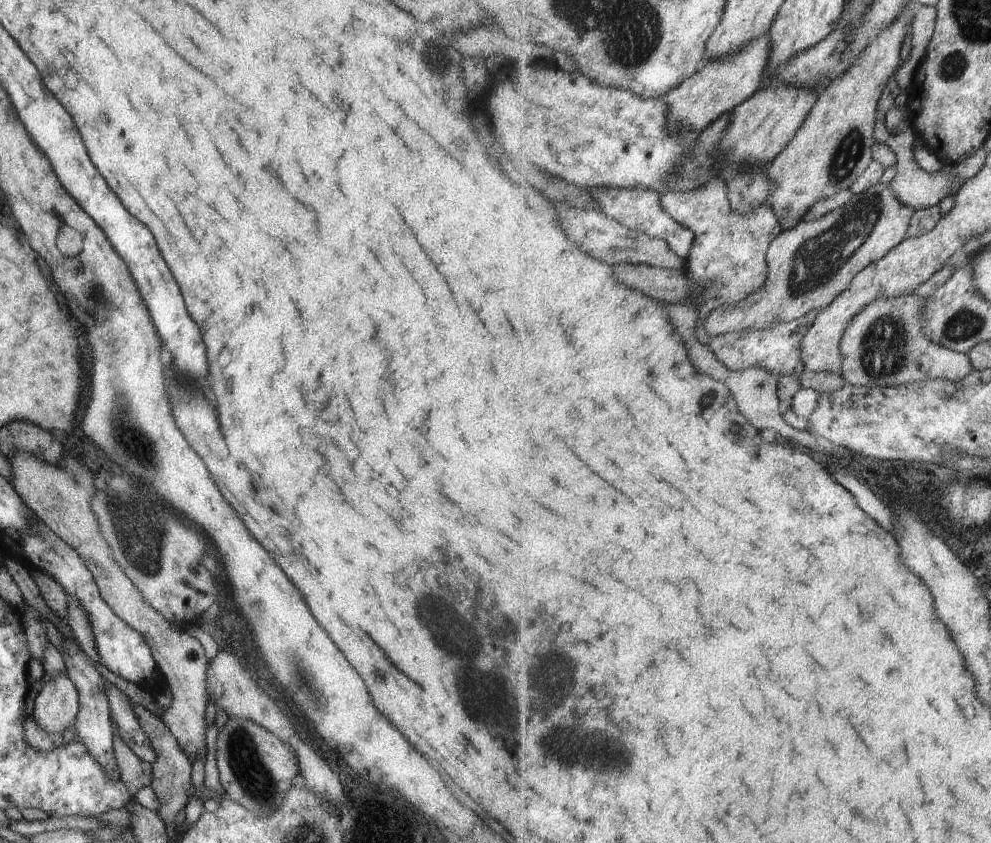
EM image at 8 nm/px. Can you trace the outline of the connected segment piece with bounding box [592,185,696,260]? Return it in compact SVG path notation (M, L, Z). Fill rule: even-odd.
M641 185L635 189L621 187L601 187L592 191L594 201L598 204L599 212L609 215L617 222L636 230L637 233L648 234L656 239L665 239L673 251L687 260L695 244L696 234L684 224L677 222L663 206L661 196L653 189Z

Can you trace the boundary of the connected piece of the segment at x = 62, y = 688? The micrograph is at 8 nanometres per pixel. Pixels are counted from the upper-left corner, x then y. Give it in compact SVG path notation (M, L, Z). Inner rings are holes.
M59 673L47 682L42 682L37 696L32 706L31 718L35 720L37 726L47 731L47 734L62 734L65 729L74 726L78 707L78 694L75 685L69 680L65 673Z

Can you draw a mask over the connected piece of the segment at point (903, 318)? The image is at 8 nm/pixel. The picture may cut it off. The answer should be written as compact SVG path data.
M915 294L881 299L867 305L854 318L851 326L845 331L844 340L841 343L844 358L841 374L849 384L864 387L896 387L931 379L957 382L967 378L975 370L968 354L937 344L928 335L924 323L925 305L928 300L924 296Z

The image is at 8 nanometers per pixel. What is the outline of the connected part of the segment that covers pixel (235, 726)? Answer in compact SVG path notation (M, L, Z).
M228 717L225 726L216 736L215 760L224 798L240 804L256 815L267 815L280 805L288 788L292 786L291 780L299 773L297 759L293 747L288 747L271 731L250 720Z

